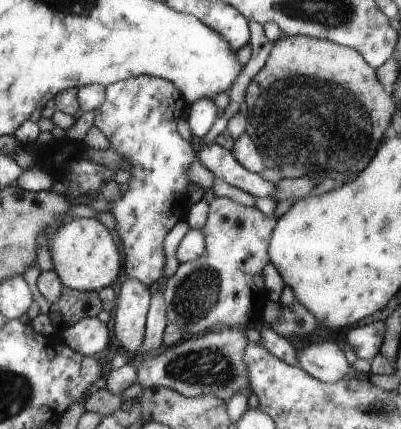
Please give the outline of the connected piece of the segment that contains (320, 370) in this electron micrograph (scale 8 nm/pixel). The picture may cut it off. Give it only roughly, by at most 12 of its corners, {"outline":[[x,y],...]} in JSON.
{"outline":[[335,341],[304,344],[300,369],[336,383],[352,370]]}

